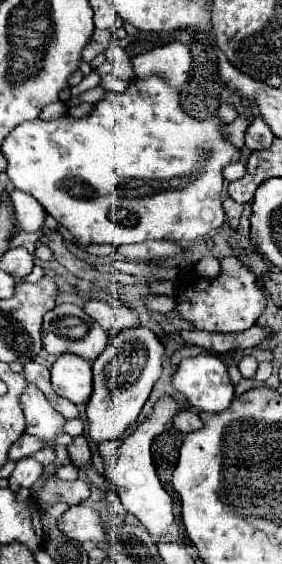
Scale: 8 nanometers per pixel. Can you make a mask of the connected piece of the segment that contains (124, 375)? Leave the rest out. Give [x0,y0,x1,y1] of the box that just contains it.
[85,329,163,443]

